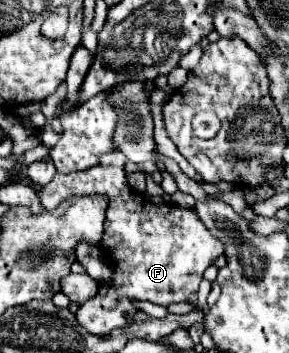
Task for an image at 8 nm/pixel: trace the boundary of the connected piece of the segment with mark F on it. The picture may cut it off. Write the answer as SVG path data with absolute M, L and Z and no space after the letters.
M111 151L105 153L99 159L99 165L87 169L87 171L79 171L75 175L63 175L63 173L55 173L53 181L47 183L43 187L43 191L39 191L39 199L43 203L43 209L51 211L55 209L61 201L77 197L77 195L107 195L109 197L109 213L107 219L109 223L105 223L105 237L103 237L103 249L107 249L108 255L113 259L113 281L115 285L101 285L99 293L85 301L81 305L81 309L77 311L77 319L79 323L93 335L105 337L109 335L113 329L117 327L127 327L127 323L131 323L133 315L137 313L137 309L131 305L129 297L135 299L143 299L143 301L151 301L157 305L167 307L169 303L179 303L179 301L187 301L193 293L197 293L199 283L203 279L203 271L215 263L217 257L221 257L225 253L225 245L213 237L207 227L203 225L203 221L197 217L197 213L193 209L181 209L175 205L153 205L149 199L145 199L143 195L137 195L129 189L129 183L125 179L125 155L119 151Z

